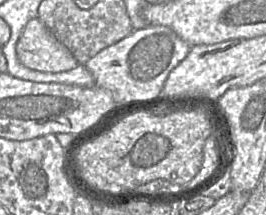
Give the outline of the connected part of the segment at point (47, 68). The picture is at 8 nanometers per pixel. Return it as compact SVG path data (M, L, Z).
M38 18L25 25L16 53L25 67L45 73L65 72L79 65L71 51Z

